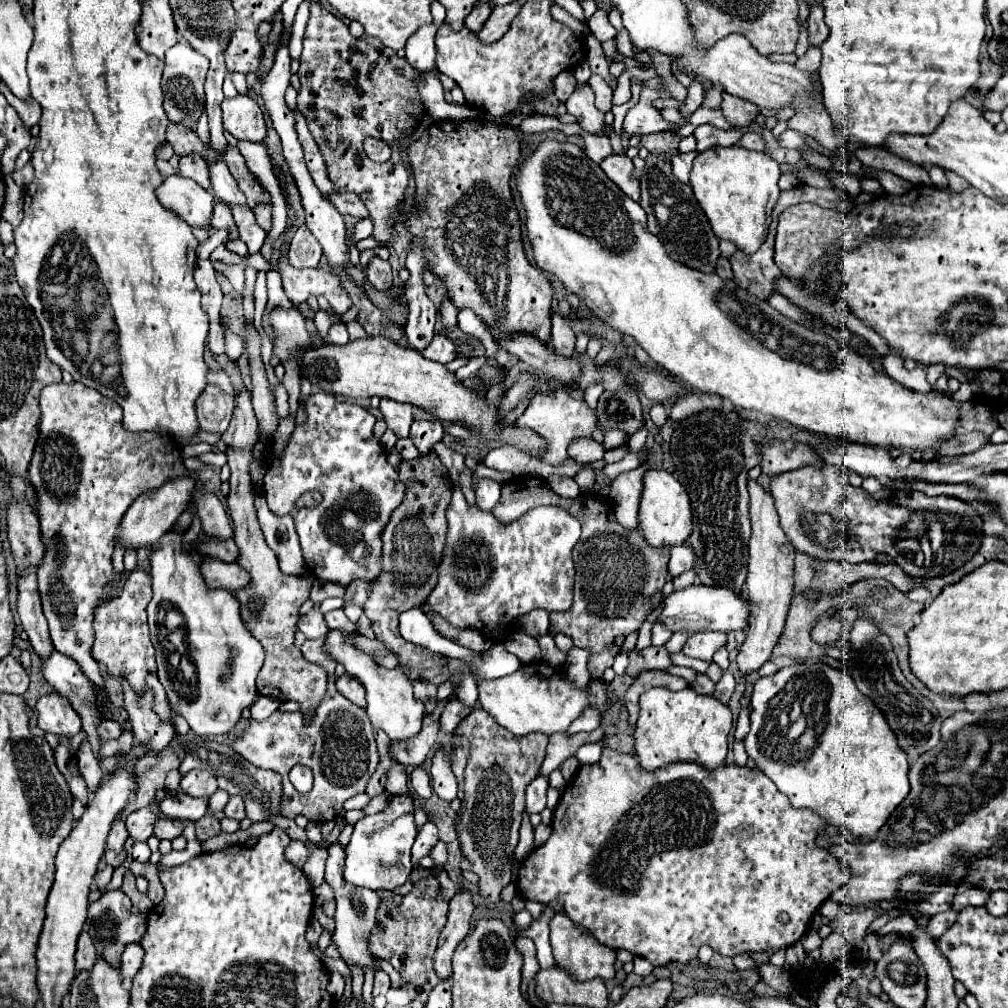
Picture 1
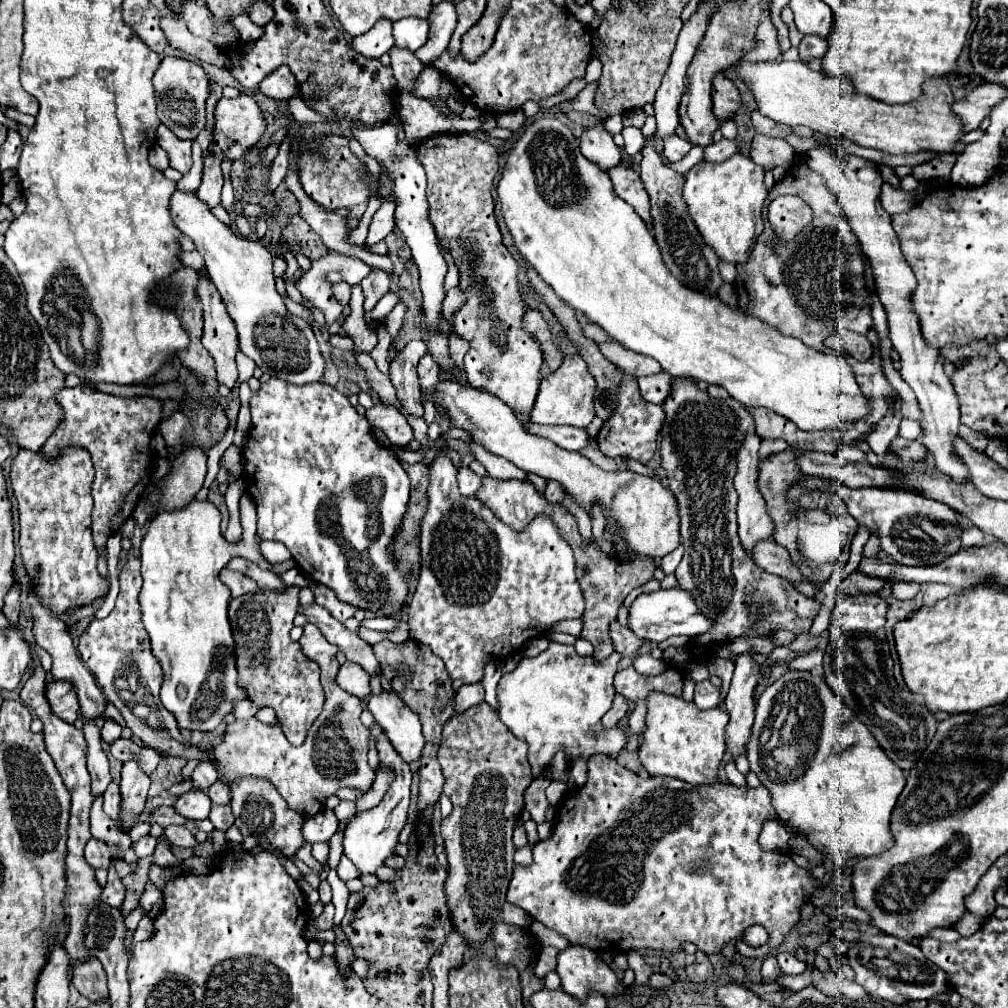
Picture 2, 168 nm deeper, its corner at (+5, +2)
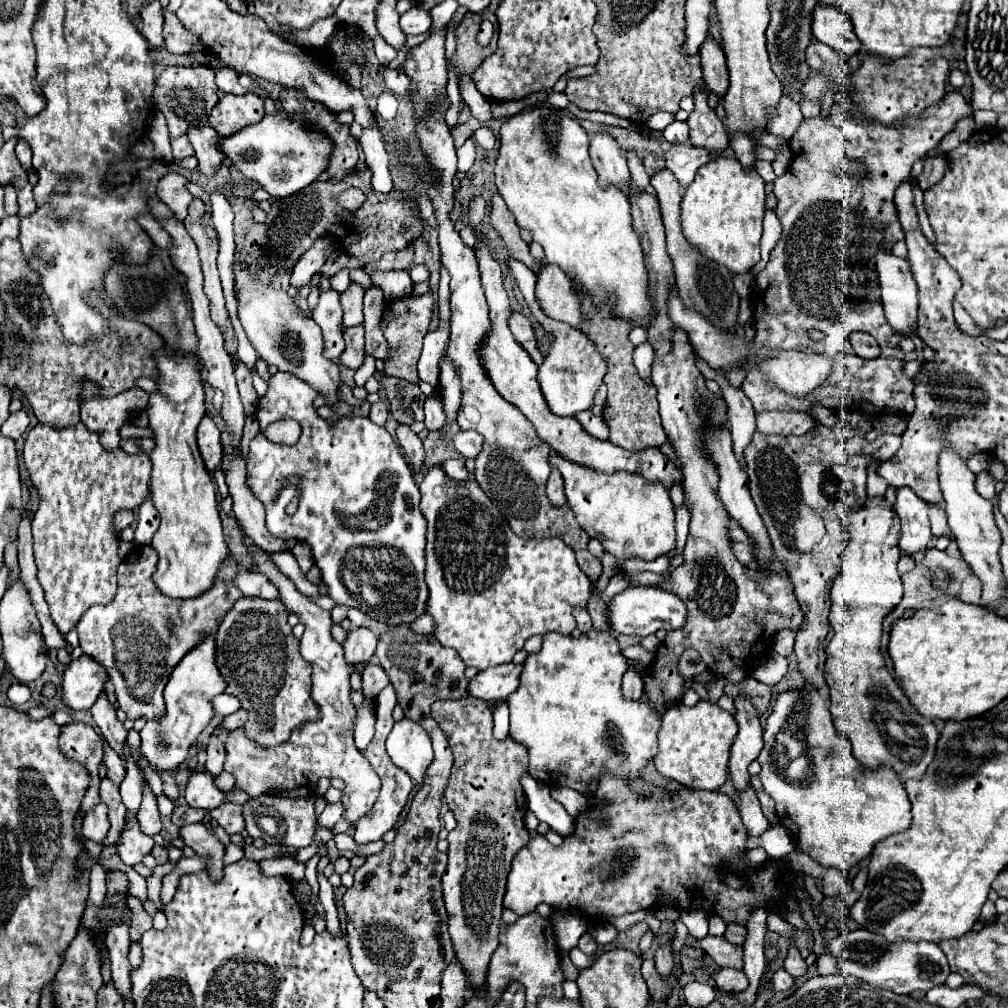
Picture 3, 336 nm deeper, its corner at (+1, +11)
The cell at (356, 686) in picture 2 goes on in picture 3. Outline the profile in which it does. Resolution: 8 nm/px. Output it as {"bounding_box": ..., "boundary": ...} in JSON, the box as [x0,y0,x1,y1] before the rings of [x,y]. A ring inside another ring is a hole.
{"bounding_box":[342,628,378,664],"boundary":[[[350,628],[348,636],[342,644],[344,654],[346,654],[346,662],[348,664],[358,664],[358,662],[366,662],[372,658],[372,654],[376,652],[376,644],[378,644],[378,636],[370,630],[370,628]]]}

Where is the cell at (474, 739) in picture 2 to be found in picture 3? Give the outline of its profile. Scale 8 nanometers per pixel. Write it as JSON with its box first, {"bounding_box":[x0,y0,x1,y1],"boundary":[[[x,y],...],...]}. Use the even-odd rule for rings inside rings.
{"bounding_box":[432,696,530,990],"boundary":[[[472,696],[460,700],[438,700],[432,704],[432,718],[442,728],[444,736],[450,742],[454,752],[454,766],[450,770],[448,786],[444,790],[444,798],[448,808],[452,810],[458,826],[448,834],[448,868],[442,876],[444,886],[444,904],[450,916],[448,932],[452,938],[452,948],[456,960],[460,960],[468,982],[474,990],[482,990],[486,986],[486,972],[490,964],[490,956],[498,946],[498,926],[502,914],[502,898],[506,888],[506,878],[510,872],[512,858],[524,848],[530,840],[530,834],[524,826],[524,814],[528,810],[526,796],[520,786],[520,776],[528,770],[528,754],[522,744],[516,744],[510,736],[500,742],[492,736],[492,712],[488,708],[490,702],[476,700]]]}

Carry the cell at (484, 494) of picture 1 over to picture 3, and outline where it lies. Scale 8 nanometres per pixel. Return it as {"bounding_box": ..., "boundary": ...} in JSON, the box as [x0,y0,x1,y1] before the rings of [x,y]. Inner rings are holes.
{"bounding_box":[442,460,470,480],"boundary":[[[446,460],[444,464],[442,464],[442,470],[444,470],[444,474],[448,476],[448,478],[452,478],[452,480],[466,480],[470,474],[468,474],[468,470],[466,470],[466,466],[464,466],[464,460]]]}

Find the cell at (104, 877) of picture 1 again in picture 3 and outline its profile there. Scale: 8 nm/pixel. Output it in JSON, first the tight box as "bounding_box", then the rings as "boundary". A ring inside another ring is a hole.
{"bounding_box":[82,802,110,844],"boundary":[[[98,802],[92,810],[88,810],[84,814],[84,826],[82,826],[82,832],[84,836],[96,840],[98,844],[104,840],[106,832],[110,828],[110,822],[108,822],[108,808],[104,802]]]}

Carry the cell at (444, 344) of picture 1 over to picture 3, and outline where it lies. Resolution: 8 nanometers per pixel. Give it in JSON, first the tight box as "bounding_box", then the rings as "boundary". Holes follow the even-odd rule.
{"bounding_box":[424,398,446,432],"boundary":[[[428,398],[424,404],[424,412],[426,412],[424,424],[430,432],[436,432],[446,424],[446,416],[444,416],[444,410],[442,410],[442,404],[438,398]]]}

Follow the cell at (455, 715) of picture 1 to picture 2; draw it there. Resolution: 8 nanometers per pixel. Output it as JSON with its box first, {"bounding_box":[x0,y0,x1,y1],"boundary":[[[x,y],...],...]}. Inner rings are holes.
{"bounding_box":[452,683,484,713],"boundary":[[[480,683],[476,685],[462,685],[458,691],[456,691],[456,697],[452,699],[452,707],[456,713],[464,713],[466,709],[478,705],[484,701],[484,689]]]}

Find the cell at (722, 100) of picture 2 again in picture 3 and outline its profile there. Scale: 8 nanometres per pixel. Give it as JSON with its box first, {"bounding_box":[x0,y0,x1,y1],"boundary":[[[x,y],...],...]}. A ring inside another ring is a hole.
{"bounding_box":[698,36,728,98],"boundary":[[[708,36],[700,46],[698,54],[700,54],[700,68],[704,72],[708,88],[722,98],[724,90],[728,90],[728,68],[720,44],[712,36]]]}

